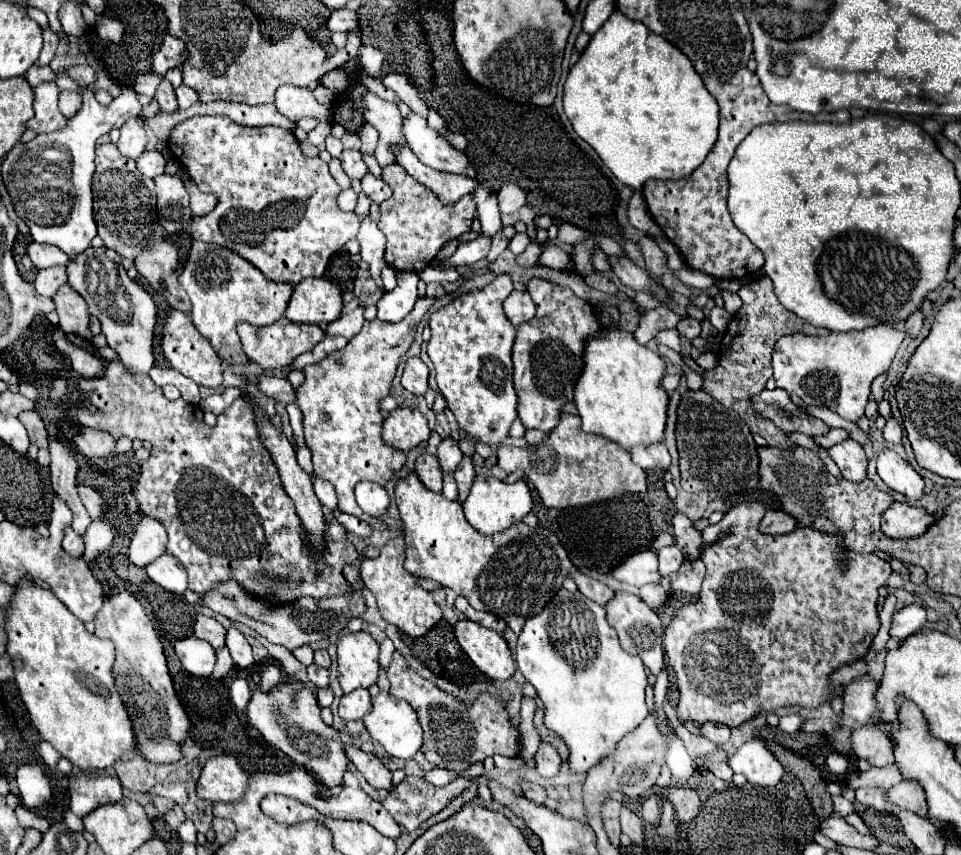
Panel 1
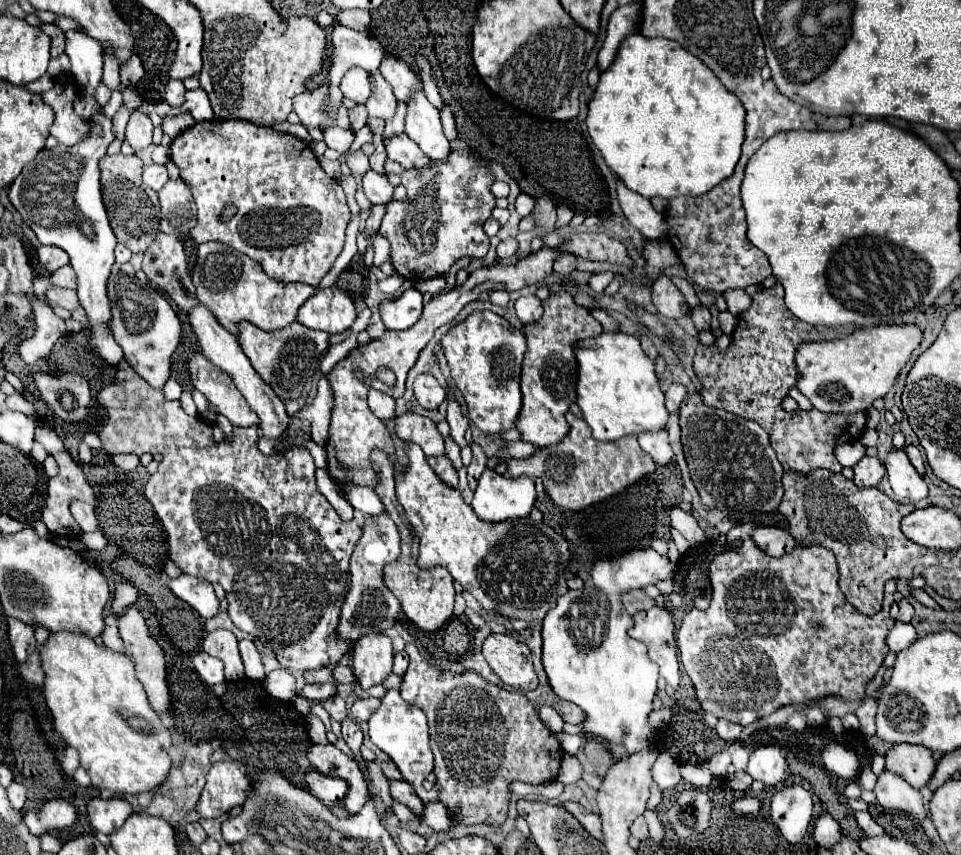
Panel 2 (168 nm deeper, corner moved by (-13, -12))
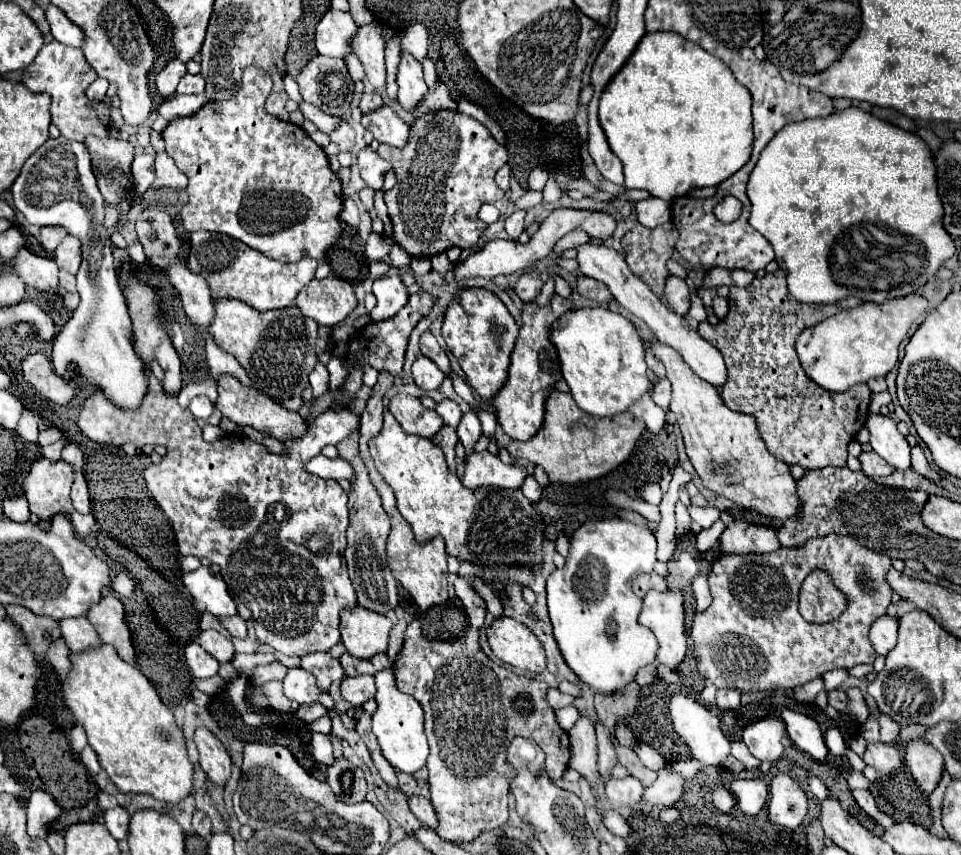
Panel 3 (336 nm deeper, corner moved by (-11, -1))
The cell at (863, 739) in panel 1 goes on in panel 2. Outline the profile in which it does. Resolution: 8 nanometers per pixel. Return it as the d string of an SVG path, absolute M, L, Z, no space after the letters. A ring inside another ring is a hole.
M902 743L902 745L894 745L894 749L886 753L886 769L898 773L912 787L920 789L930 781L936 769L936 761L930 749L922 745Z

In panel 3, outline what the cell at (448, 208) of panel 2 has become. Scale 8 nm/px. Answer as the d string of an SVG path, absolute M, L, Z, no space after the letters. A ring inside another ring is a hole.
M458 112L428 114L410 126L410 140L404 148L378 146L378 154L388 160L396 172L396 186L384 194L388 216L392 222L392 240L412 258L432 258L452 246L474 248L486 224L478 218L478 210L488 200L498 200L502 190L494 184L494 174L508 162L508 152L498 144L486 126Z

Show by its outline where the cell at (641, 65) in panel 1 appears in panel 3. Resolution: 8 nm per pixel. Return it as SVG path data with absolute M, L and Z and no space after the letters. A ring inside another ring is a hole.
M648 32L628 62L612 76L600 96L598 118L612 152L624 164L626 188L648 190L652 196L672 200L692 188L716 186L730 178L750 158L752 112L750 92L738 84L732 70L694 42L672 32Z

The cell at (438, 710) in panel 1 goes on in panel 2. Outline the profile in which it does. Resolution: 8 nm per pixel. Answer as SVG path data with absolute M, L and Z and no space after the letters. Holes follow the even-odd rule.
M408 643L406 651L410 655L410 667L402 677L400 693L404 701L416 705L428 717L430 745L434 751L436 785L440 787L438 793L440 803L446 805L454 825L478 825L478 823L486 823L492 827L502 825L508 815L508 803L512 795L510 785L514 781L542 785L556 779L560 769L558 763L562 763L564 757L556 733L552 733L542 723L538 711L534 709L532 701L526 695L492 685L490 681L482 679L474 671L464 671L458 675L458 673L444 671L438 665L430 665L418 653L418 647L414 643Z

